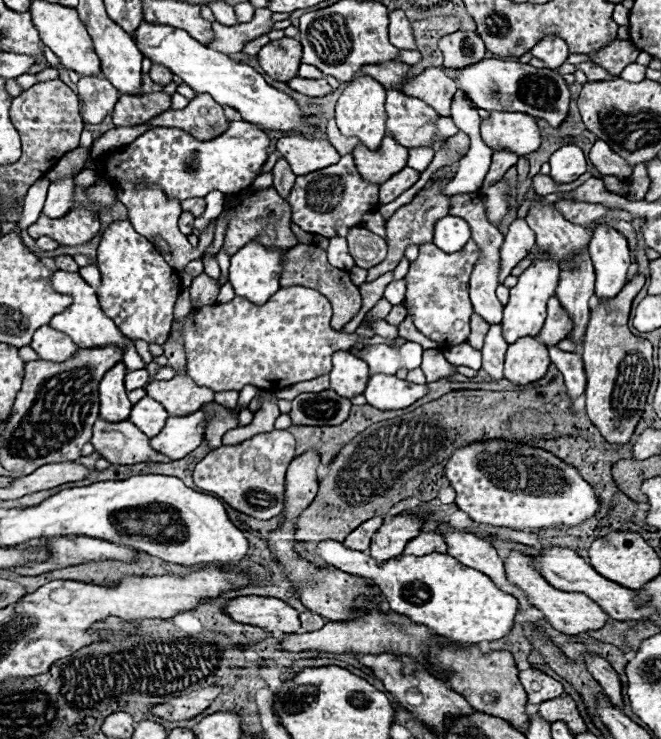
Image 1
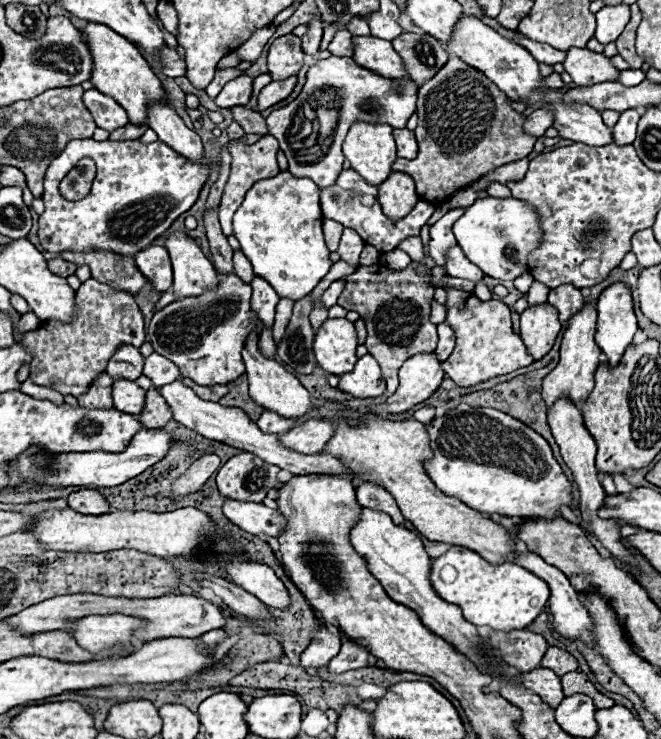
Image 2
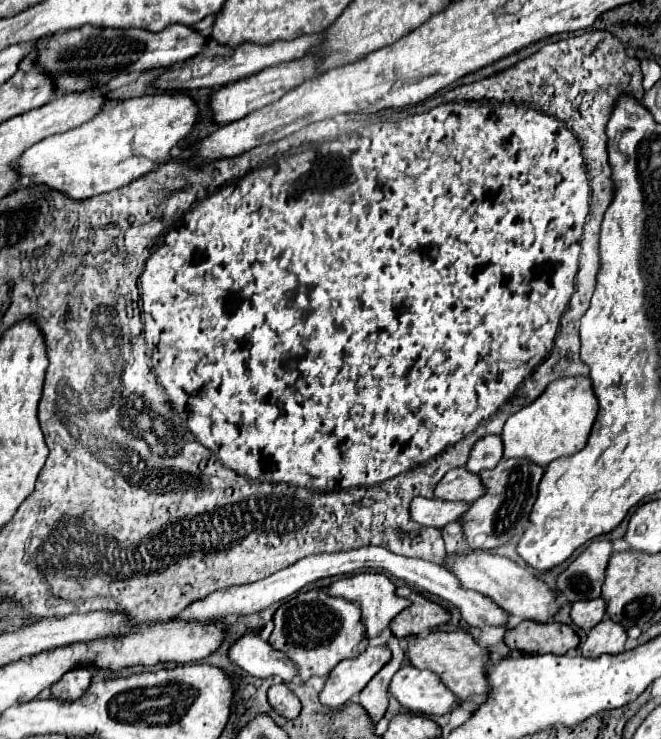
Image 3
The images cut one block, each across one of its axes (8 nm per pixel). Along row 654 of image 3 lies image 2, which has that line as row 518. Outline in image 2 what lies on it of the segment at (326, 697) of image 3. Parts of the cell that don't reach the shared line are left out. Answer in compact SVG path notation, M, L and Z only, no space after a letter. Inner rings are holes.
M362 508L360 522L350 530L350 542L354 550L366 560L368 570L382 582L384 590L388 596L408 608L412 608L424 626L428 630L436 632L440 638L444 638L448 644L452 644L460 654L466 654L466 658L482 672L490 674L488 670L494 670L498 674L508 676L508 664L502 660L494 658L490 654L490 648L484 644L484 640L478 636L476 626L472 626L464 616L460 614L460 608L454 604L444 602L430 586L428 574L430 574L430 558L422 546L422 540L410 532L404 526L396 526L392 518L384 512L372 510L372 508Z

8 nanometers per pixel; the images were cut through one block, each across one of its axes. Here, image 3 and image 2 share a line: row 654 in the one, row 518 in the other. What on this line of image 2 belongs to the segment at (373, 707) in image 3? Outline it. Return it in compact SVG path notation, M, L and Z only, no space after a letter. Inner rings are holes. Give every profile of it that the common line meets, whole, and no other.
M364 484L356 490L356 498L360 502L360 506L370 506L372 510L380 510L384 514L388 514L396 524L402 524L404 522L404 516L398 508L398 504L394 502L394 498L380 486L374 486L374 484Z

